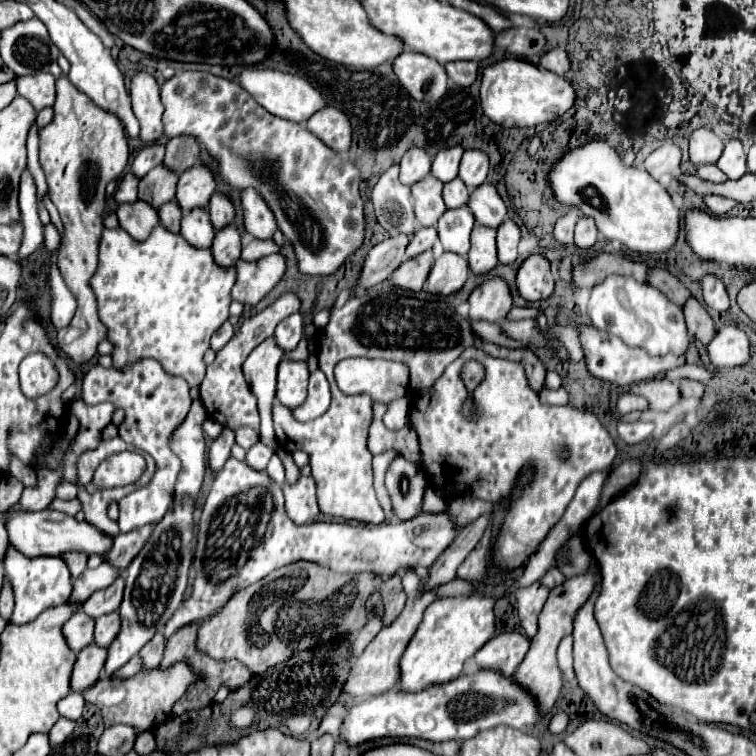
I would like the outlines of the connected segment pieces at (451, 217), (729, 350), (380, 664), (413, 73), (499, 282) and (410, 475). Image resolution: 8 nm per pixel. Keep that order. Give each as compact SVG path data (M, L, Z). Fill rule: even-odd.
M467 207L449 209L439 219L439 241L445 251L467 255L469 253L469 235L475 225L475 219Z
M723 325L707 347L715 367L743 367L751 359L749 337L735 325Z
M405 569L402 576L403 589L407 595L407 605L403 609L403 613L395 619L393 625L381 629L373 641L365 647L363 655L353 663L351 671L349 671L349 677L343 685L343 691L351 697L371 697L371 695L381 695L389 689L395 689L397 687L397 679L399 679L399 657L403 655L407 643L411 641L413 633L417 631L417 625L421 623L421 617L423 617L423 611L425 607L435 599L433 593L425 593L421 595L420 578L414 569Z
M403 51L393 61L393 71L401 85L417 101L439 101L447 91L447 73L443 65L427 55Z
M495 277L481 283L469 297L469 317L497 323L503 321L511 309L511 293L503 279Z
M395 457L385 475L385 487L391 499L391 509L397 521L409 521L421 513L425 475L415 463L405 457Z

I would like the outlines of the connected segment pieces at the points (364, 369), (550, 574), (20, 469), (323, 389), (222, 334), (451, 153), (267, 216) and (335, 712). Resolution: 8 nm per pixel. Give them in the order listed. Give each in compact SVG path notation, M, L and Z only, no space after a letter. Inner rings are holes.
M343 359L335 367L335 379L345 395L367 393L373 401L389 405L407 393L409 369L383 359Z
M551 567L551 569L547 571L547 575L541 579L541 585L547 587L547 589L553 589L553 587L559 587L563 581L565 581L565 575L563 575L559 569Z
M11 455L11 461L9 461L9 475L17 477L25 487L35 487L37 485L37 477L35 477L33 467L27 465L27 463L23 463L15 455Z
M317 369L311 373L311 379L309 379L307 403L293 409L293 415L299 421L311 421L311 419L317 419L319 415L323 415L327 411L329 403L331 403L329 383L325 379L325 373L321 369Z
M225 321L225 323L213 333L213 337L211 337L211 349L213 349L213 351L219 351L221 347L225 347L225 345L229 343L229 339L233 337L233 333L235 333L233 325L231 325L229 321Z
M449 147L449 149L441 149L437 153L437 157L433 159L433 167L431 167L431 175L443 183L449 183L457 177L459 171L459 161L461 161L463 149L461 147Z
M245 189L245 193L241 193L241 207L245 231L255 239L271 239L277 231L275 219L255 189Z
M335 707L335 709L331 709L331 711L323 717L323 721L321 721L321 725L317 727L317 731L313 733L313 737L321 737L321 735L325 735L325 733L331 733L333 737L337 737L345 713L347 713L345 707Z

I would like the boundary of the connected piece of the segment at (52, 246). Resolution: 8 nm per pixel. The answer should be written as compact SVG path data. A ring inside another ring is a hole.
M53 223L45 227L45 247L49 247L49 251L55 251L59 247L59 233L53 229Z

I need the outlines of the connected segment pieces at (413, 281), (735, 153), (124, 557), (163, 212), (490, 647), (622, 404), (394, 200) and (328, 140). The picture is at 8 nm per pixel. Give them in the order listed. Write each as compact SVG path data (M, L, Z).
M425 251L417 257L401 263L389 279L391 285L399 287L403 291L419 291L425 285L431 261L433 261L433 251Z
M737 139L727 141L723 155L717 161L717 167L733 181L741 179L747 173L747 153L743 151L743 145Z
M145 525L145 527L133 529L129 533L117 535L113 539L113 547L109 551L105 551L105 555L101 555L103 561L113 563L119 571L125 571L127 565L133 561L133 557L141 551L145 541L149 539L151 529L153 529L153 525Z
M165 203L159 209L159 221L165 229L179 233L179 225L181 225L181 209L177 203Z
M501 633L493 637L481 651L477 651L475 661L479 669L491 669L505 677L511 677L523 661L529 643L531 641L519 633Z
M623 393L623 395L619 397L619 401L617 401L617 413L619 413L619 415L625 415L625 413L637 411L637 409L641 409L641 411L649 409L649 403L647 403L645 397L637 397L637 395L633 395L633 393Z
M399 165L389 167L381 175L371 191L371 201L375 205L377 221L385 231L389 231L391 235L403 233L409 237L415 233L417 225L411 203L411 187L399 181Z
M325 107L323 111L315 113L305 127L317 135L327 147L331 147L337 153L345 153L349 149L353 129L347 119L347 115L335 107Z

